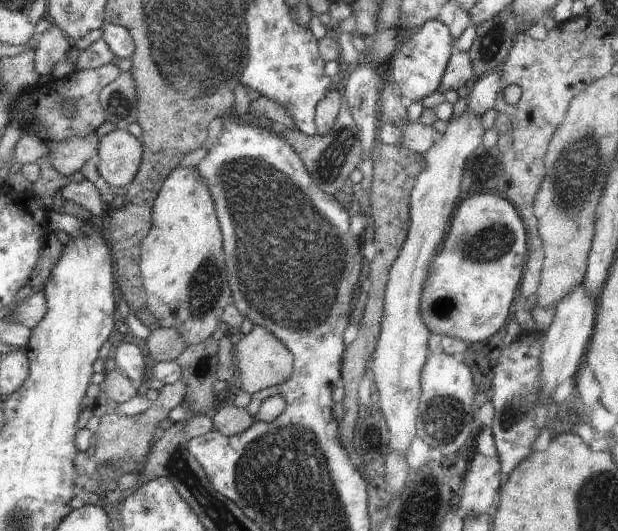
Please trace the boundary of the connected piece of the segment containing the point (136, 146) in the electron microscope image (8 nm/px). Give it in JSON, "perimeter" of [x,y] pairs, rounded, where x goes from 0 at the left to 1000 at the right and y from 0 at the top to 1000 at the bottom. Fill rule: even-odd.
{"perimeter":[[[189,243],[160,258],[155,315],[162,337],[183,352],[202,352],[220,333],[230,303],[228,264],[206,243]]]}

